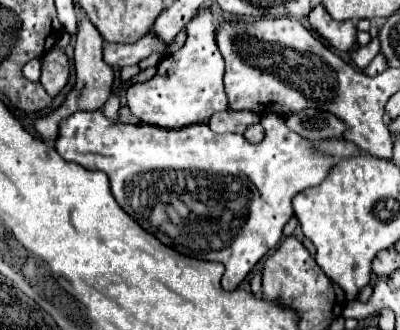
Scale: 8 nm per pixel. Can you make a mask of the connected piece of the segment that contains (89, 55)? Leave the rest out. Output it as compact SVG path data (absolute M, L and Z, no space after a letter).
M82 18L82 20L78 22L76 48L74 48L76 84L74 84L74 88L66 94L64 102L62 102L56 110L52 110L52 112L48 112L48 114L44 114L44 116L40 116L40 118L34 120L34 128L36 128L36 132L38 132L44 140L54 140L54 138L58 136L58 122L60 122L62 118L66 118L66 116L70 116L70 114L74 114L74 112L78 112L78 110L98 110L98 108L104 106L106 98L108 98L110 92L112 92L114 72L112 72L112 68L102 60L102 46L104 46L104 40L102 40L102 36L98 34L96 26L94 26L88 18Z

